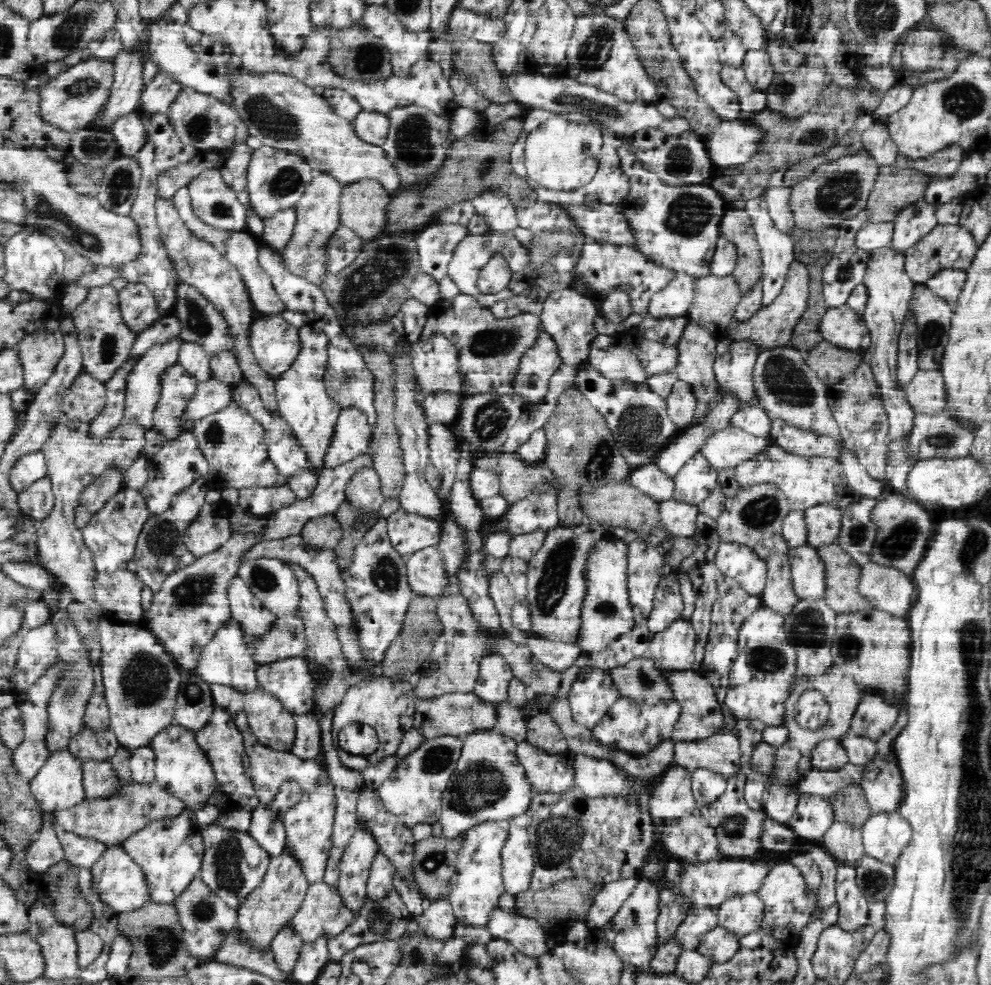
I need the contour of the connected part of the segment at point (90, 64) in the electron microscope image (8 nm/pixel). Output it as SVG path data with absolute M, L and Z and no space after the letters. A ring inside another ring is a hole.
M90 57L77 63L70 63L55 75L48 75L37 82L38 110L35 115L40 122L64 134L76 134L87 128L89 122L104 106L114 82L116 65L113 60Z

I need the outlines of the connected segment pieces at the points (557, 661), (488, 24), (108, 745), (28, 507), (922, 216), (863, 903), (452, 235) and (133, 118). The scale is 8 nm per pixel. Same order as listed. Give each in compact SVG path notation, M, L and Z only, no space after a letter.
M531 629L528 631L530 640L526 644L534 656L552 672L566 672L578 664L578 658L584 654L581 648L574 643L546 642L536 640Z
M459 3L454 7L448 24L450 37L466 35L477 42L490 42L492 45L502 39L505 30L505 22L502 18L486 18L466 10Z
M83 728L69 742L68 752L84 762L104 762L114 756L120 746L115 734L109 729L104 732L92 732Z
M44 478L17 493L17 503L22 512L37 524L47 520L54 510L55 496L51 488L50 479Z
M921 199L913 204L904 205L892 222L893 238L891 242L894 243L894 246L904 252L933 226L936 226L934 209Z
M837 862L835 896L839 908L838 925L845 930L856 930L858 926L868 923L869 902L858 890L856 875L855 867Z
M431 224L416 235L418 266L438 281L447 276L447 266L455 246L467 235L461 226Z
M131 112L114 122L111 135L120 155L134 156L142 148L145 131L143 121L144 118L138 113Z

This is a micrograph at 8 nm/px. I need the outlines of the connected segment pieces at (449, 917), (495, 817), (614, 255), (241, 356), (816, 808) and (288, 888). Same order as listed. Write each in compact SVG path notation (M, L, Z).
M444 898L429 902L424 915L414 919L413 927L426 931L432 940L446 940L452 936L457 920L452 901Z
M490 729L472 730L462 737L463 746L447 790L443 794L440 824L448 840L456 840L470 828L486 821L505 822L526 813L533 791L519 763L514 737Z
M587 241L572 270L569 288L575 288L580 295L594 302L603 302L615 293L622 293L628 297L630 311L633 314L644 315L649 313L653 297L666 286L672 274L671 270L654 266L643 260L628 244L610 245Z
M156 202L157 223L161 230L162 240L167 248L168 255L178 271L180 282L186 282L189 286L194 286L202 291L202 295L210 300L210 303L220 312L226 320L232 336L233 348L230 352L236 356L238 365L243 371L244 383L255 388L259 399L262 401L268 414L279 414L280 407L275 391L275 380L268 375L256 361L249 340L256 308L253 304L248 287L242 278L242 273L237 266L228 262L222 254L216 250L215 246L208 244L205 240L200 240L194 236L184 224L181 216L178 215L176 207L172 202Z
M820 797L800 798L797 812L788 827L799 839L820 843L824 833L834 822L830 802Z
M287 843L282 855L270 859L262 884L250 894L246 904L238 911L238 928L243 928L247 932L246 935L254 939L256 945L270 945L278 930L281 930L288 920L293 920L294 914L298 912L298 907L311 886L302 865L295 846Z

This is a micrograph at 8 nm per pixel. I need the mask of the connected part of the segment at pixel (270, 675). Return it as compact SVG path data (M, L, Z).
M285 658L270 664L257 665L257 688L278 699L294 716L311 712L311 674L304 659Z

